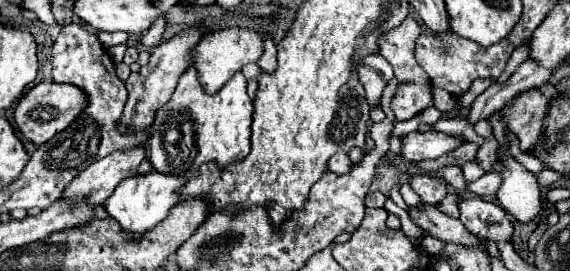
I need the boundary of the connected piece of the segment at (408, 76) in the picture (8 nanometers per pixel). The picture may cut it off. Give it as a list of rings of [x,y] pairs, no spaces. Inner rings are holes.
[[[407,17],[399,27],[379,35],[379,53],[391,63],[393,71],[395,71],[395,77],[397,77],[397,91],[391,99],[391,109],[395,113],[395,119],[397,121],[407,121],[411,117],[415,117],[417,113],[425,111],[427,107],[433,105],[433,87],[431,87],[431,81],[427,77],[427,73],[423,73],[423,69],[419,67],[419,63],[415,61],[413,57],[413,49],[415,49],[415,39],[419,37],[421,33],[421,27],[417,23],[417,19],[413,17]]]

